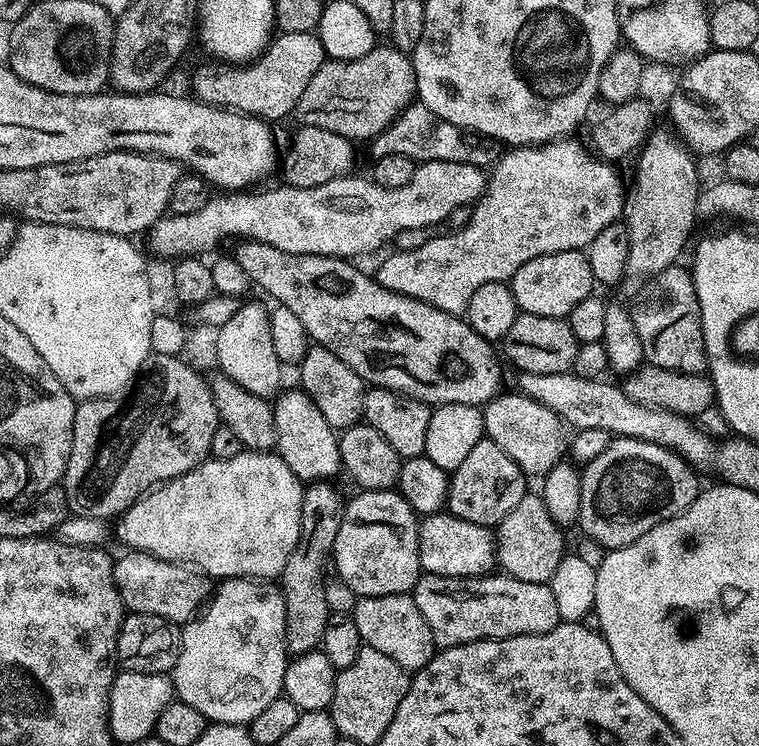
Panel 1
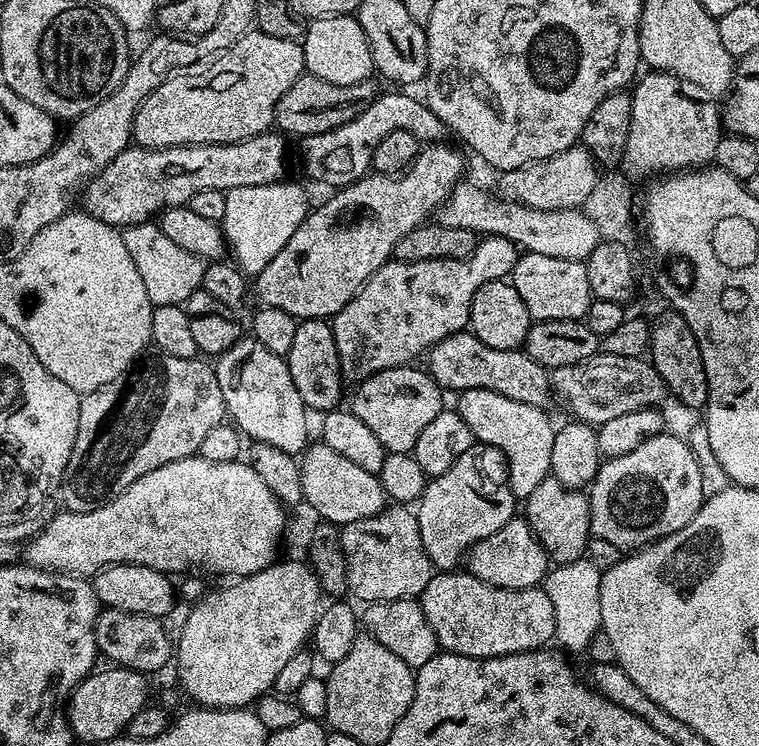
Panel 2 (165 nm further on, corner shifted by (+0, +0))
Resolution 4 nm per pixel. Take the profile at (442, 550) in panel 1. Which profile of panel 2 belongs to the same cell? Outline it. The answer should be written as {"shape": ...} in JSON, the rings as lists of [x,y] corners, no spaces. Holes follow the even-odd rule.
{"shape":[[[513,518],[490,538],[482,538],[466,553],[466,568],[482,582],[499,588],[534,588],[550,571],[550,561],[544,547],[523,518]]]}

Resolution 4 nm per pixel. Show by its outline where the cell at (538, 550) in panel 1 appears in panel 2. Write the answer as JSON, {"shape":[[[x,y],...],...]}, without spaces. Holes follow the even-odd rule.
{"shape":[[[550,474],[542,482],[538,482],[534,494],[530,494],[523,501],[522,516],[544,547],[549,561],[569,564],[587,553],[588,542],[592,536],[592,523],[588,497],[583,491],[562,486],[562,482],[558,482]]]}

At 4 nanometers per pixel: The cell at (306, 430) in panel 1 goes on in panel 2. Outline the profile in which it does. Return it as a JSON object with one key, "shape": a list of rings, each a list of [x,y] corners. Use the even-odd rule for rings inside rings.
{"shape":[[[322,442],[309,443],[298,463],[304,491],[303,503],[309,504],[320,515],[317,517],[321,521],[343,526],[384,511],[386,497],[379,475],[370,470],[362,470],[362,466],[354,466],[350,458],[342,458],[342,454],[330,450],[330,446]]]}

